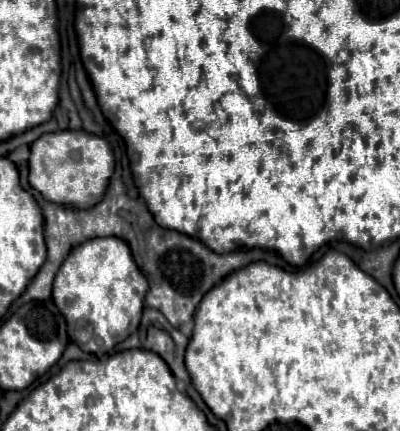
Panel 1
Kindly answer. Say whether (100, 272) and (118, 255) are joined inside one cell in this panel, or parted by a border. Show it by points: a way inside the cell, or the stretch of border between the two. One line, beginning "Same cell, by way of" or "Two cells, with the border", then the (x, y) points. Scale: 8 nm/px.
Same cell, by way of (105, 264)

